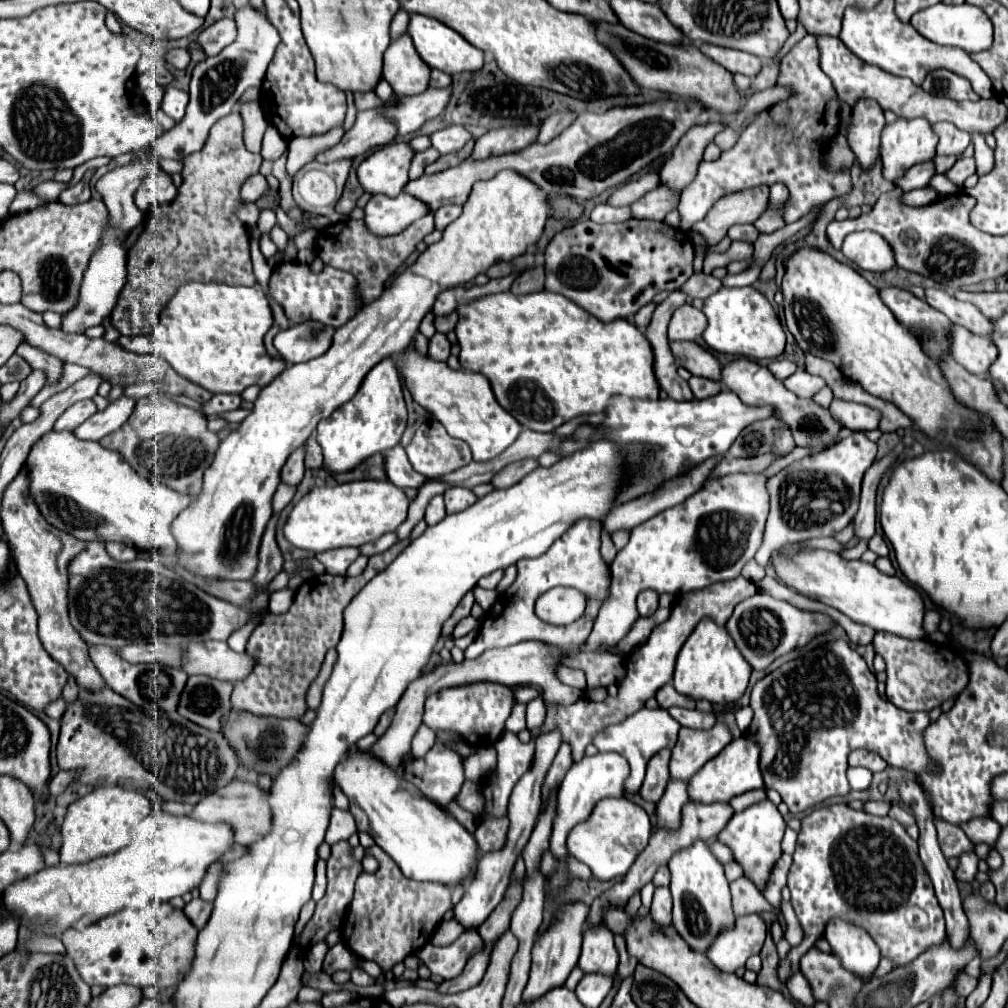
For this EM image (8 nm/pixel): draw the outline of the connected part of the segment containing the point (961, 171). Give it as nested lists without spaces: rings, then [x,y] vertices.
[[[960,157],[956,163],[954,163],[954,167],[946,173],[958,187],[964,183],[964,179],[968,177],[968,175],[972,175],[972,173],[976,173],[976,165],[974,165],[974,159],[970,157],[970,159],[966,159],[966,157]]]

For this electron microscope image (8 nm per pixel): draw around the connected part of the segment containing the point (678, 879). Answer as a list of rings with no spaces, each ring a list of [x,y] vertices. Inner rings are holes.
[[[696,841],[692,847],[676,853],[668,861],[668,869],[672,873],[672,899],[674,899],[674,929],[680,937],[692,947],[692,951],[706,953],[706,949],[714,943],[720,931],[732,929],[734,913],[730,907],[730,889],[724,875],[724,867],[716,861],[716,857],[708,851],[704,841]]]

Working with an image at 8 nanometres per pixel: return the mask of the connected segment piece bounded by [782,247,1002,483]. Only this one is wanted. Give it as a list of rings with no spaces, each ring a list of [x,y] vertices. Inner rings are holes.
[[[804,247],[792,255],[786,255],[784,269],[786,273],[782,279],[782,295],[784,295],[786,325],[802,351],[810,351],[816,357],[832,361],[838,369],[842,369],[846,377],[860,383],[868,393],[898,403],[898,407],[910,419],[914,419],[916,427],[922,433],[930,437],[946,435],[948,443],[956,447],[960,453],[968,455],[970,461],[980,471],[984,471],[984,475],[988,475],[998,483],[1002,481],[1002,435],[998,431],[988,431],[988,435],[984,435],[984,431],[976,427],[978,425],[976,415],[956,397],[952,397],[946,379],[938,369],[938,363],[930,361],[928,355],[922,351],[918,339],[910,331],[904,331],[900,323],[896,323],[892,311],[888,311],[884,303],[880,303],[876,287],[872,287],[850,265],[836,261],[832,255],[820,251],[818,247]]]

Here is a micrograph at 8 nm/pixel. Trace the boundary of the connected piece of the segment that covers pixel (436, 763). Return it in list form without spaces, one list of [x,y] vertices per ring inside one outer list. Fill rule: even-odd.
[[[434,745],[426,757],[400,765],[398,775],[410,779],[428,799],[444,807],[464,783],[464,757],[446,745]]]

